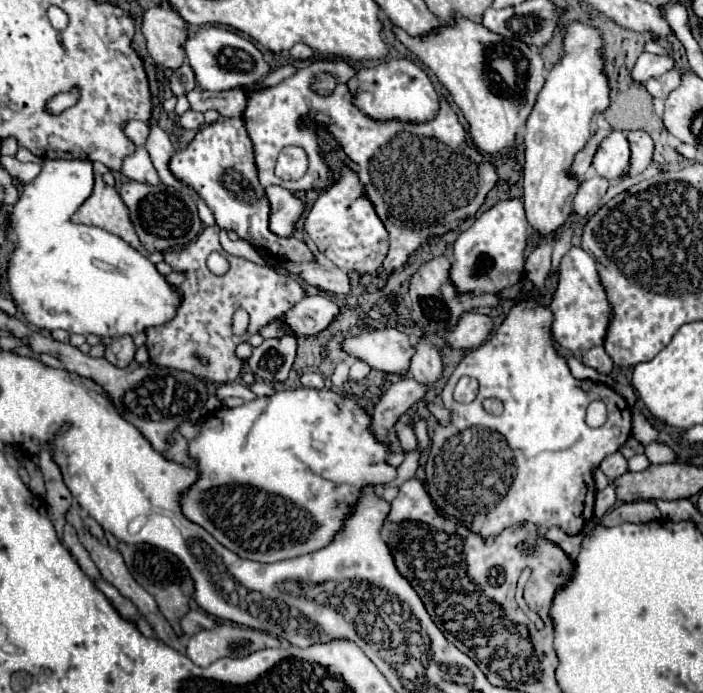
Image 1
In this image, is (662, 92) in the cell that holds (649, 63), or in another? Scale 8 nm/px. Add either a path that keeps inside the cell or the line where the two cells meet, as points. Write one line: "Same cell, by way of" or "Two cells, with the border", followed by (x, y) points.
Two cells, with the border (644, 84), (648, 79), (659, 77), (676, 67)

